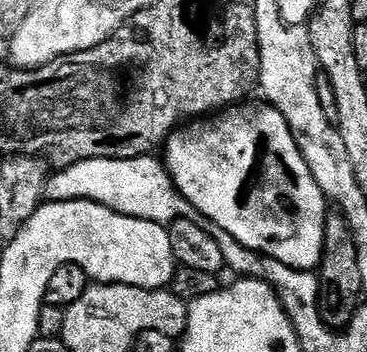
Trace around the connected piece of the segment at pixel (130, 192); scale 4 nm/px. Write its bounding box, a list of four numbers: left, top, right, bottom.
[45,157,192,224]

